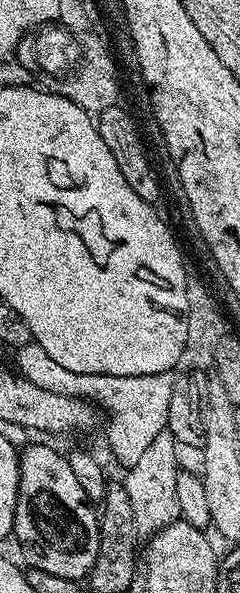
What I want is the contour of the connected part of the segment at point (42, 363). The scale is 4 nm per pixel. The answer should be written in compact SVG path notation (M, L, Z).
M35 342L16 348L16 370L24 379L47 389L51 393L70 395L85 399L94 407L109 414L109 447L113 455L128 469L146 452L151 441L169 422L171 409L171 389L177 375L173 371L151 373L150 375L100 375L99 373L71 373L56 361L51 361L47 353Z

